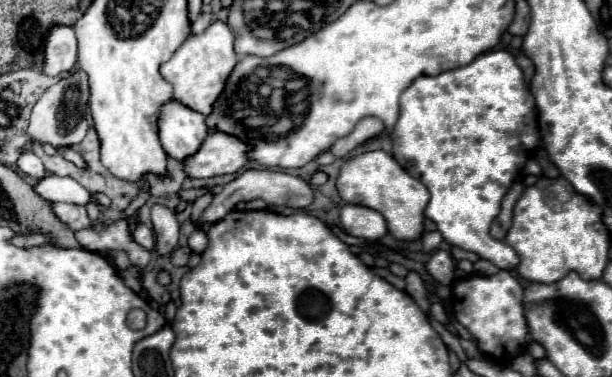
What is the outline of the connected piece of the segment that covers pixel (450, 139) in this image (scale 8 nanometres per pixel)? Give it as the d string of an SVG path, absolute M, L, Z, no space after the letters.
M500 49L478 55L466 67L444 71L436 77L418 77L400 97L400 117L392 133L394 159L430 191L430 203L424 211L438 225L442 237L456 247L478 253L492 261L498 269L514 271L518 257L506 241L490 237L490 223L500 213L500 201L518 173L524 169L530 151L540 143L540 133L534 121L534 97L522 81L522 71L514 57Z

